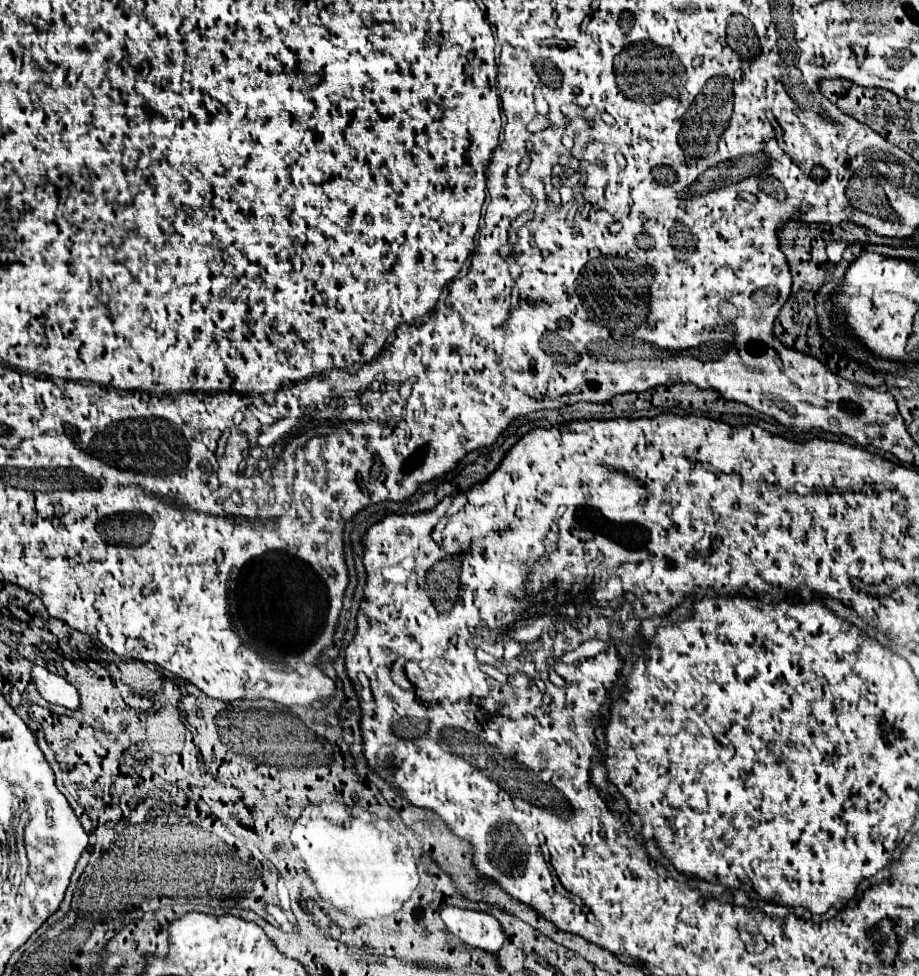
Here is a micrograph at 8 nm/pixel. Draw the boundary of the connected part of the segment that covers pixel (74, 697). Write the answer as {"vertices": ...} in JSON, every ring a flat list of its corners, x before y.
{"vertices":[[34,666,32,680,34,680,40,696,46,698,48,702,70,708,70,710,80,710,82,708,78,690,66,678,58,676,58,674,52,674,42,666]]}

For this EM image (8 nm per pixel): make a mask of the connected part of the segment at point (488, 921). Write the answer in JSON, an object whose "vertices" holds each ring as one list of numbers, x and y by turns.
{"vertices":[[448,906,442,910,442,920,446,928,466,946,480,948,488,954,498,954,498,950,502,948,504,934,500,922,490,914]]}

